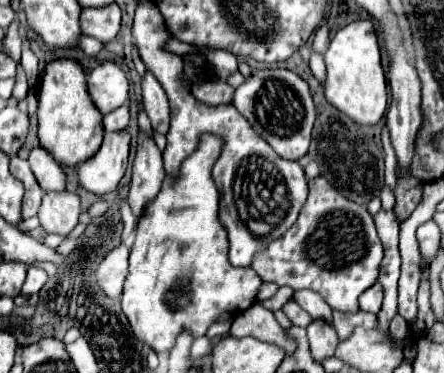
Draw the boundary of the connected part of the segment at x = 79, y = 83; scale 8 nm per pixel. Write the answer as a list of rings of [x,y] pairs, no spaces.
[[[55,60],[45,66],[37,100],[39,146],[47,150],[57,160],[57,164],[75,168],[99,150],[105,132],[103,116],[97,114],[93,106],[89,106],[89,98],[85,98],[85,74],[75,60]]]

